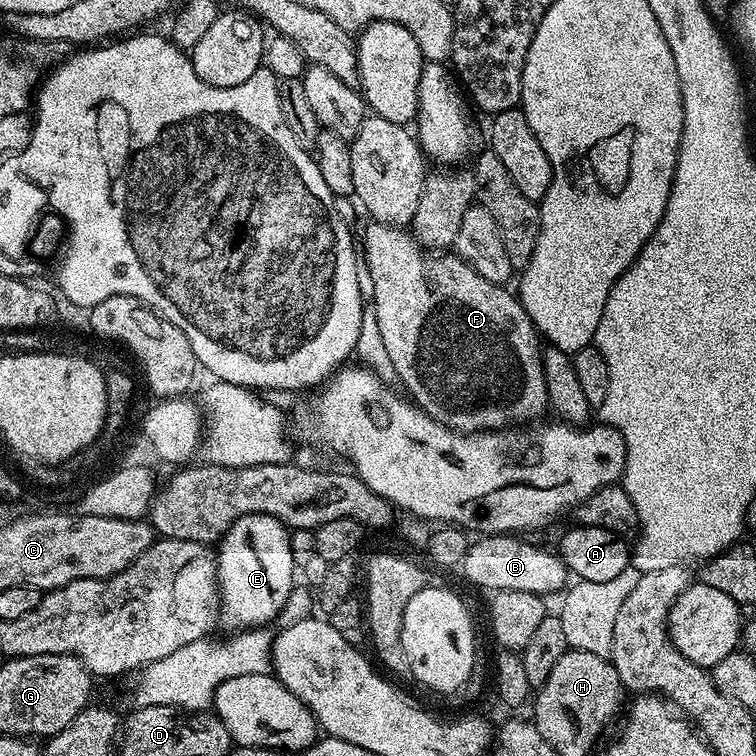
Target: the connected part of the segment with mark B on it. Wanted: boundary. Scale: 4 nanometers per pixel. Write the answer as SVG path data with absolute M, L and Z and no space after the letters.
M484 534L473 539L466 550L462 571L470 583L488 588L489 593L526 590L545 598L551 597L551 592L563 593L570 580L568 568L555 551L547 552L516 534Z

